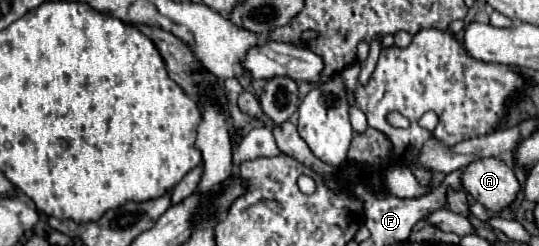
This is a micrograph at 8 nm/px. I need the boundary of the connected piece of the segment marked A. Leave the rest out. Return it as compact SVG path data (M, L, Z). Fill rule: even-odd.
M478 158L462 168L462 186L484 208L500 212L516 198L520 184L500 158Z

